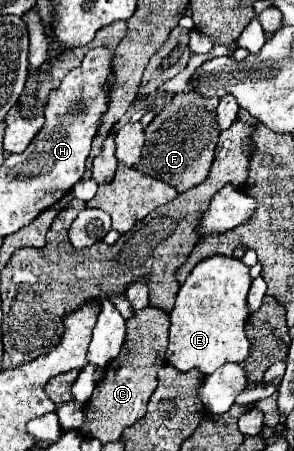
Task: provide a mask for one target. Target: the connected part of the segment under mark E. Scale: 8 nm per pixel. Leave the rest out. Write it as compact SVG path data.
M211 256L201 260L185 280L185 284L177 292L175 308L171 310L171 326L169 326L169 346L165 350L165 360L173 368L181 372L189 372L191 368L201 370L205 376L213 374L227 362L243 362L249 356L249 340L245 336L245 322L249 316L247 294L251 288L253 278L249 276L249 266L243 264L239 258L225 258L225 256Z

